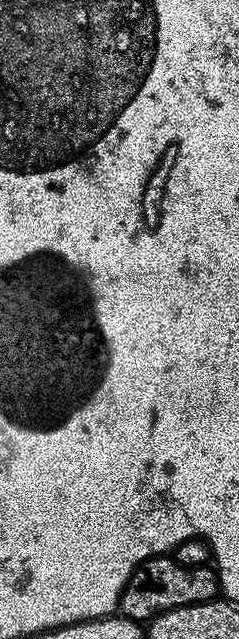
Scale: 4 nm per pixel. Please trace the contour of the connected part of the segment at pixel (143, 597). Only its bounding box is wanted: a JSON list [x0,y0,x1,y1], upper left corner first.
[120,557,216,621]

